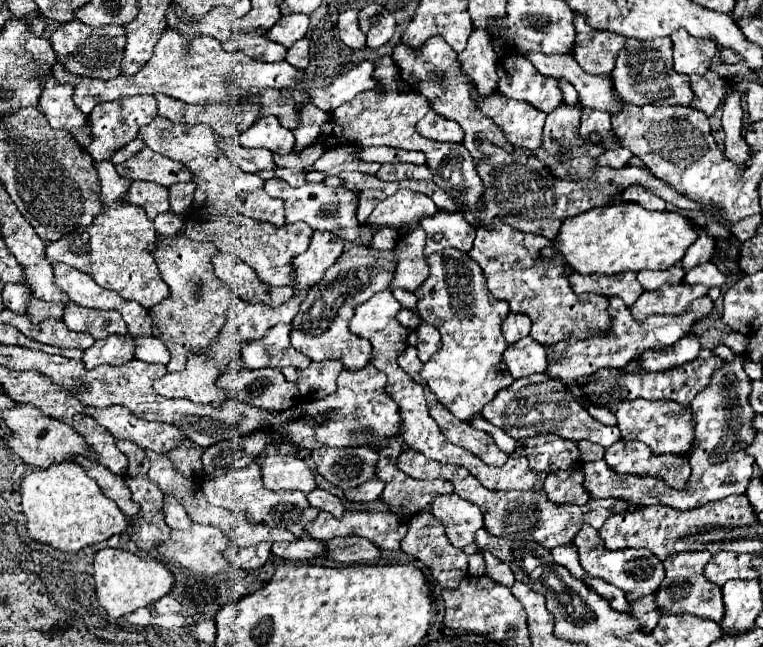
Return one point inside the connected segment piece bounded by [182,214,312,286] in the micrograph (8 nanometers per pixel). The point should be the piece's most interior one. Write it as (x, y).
(269, 250)

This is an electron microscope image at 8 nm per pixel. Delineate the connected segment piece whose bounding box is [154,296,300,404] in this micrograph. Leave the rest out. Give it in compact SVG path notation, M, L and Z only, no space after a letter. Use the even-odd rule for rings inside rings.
M292 296L292 300L280 304L280 306L270 306L270 304L244 304L240 298L236 298L232 304L230 304L230 310L228 310L228 318L230 322L226 320L226 324L222 326L218 338L212 342L212 348L208 350L208 356L198 356L194 352L188 354L188 364L182 372L172 372L172 374L166 374L162 378L158 378L154 382L154 390L166 398L188 398L192 402L198 402L198 404L224 404L228 400L228 396L218 390L214 386L216 378L240 356L240 350L242 350L242 342L250 342L250 340L258 340L262 338L272 326L284 322L284 324L290 324L296 316L300 308L300 298L298 296Z

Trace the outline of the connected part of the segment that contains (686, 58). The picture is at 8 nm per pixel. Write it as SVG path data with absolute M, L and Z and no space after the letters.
M686 30L670 34L674 44L674 70L678 74L704 74L710 68L710 60L716 54L714 40L702 40L690 36Z

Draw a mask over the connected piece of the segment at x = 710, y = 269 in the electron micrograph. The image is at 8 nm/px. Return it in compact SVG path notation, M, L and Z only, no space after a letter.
M704 262L686 274L686 284L704 284L708 288L720 288L726 282L726 274L712 262Z

